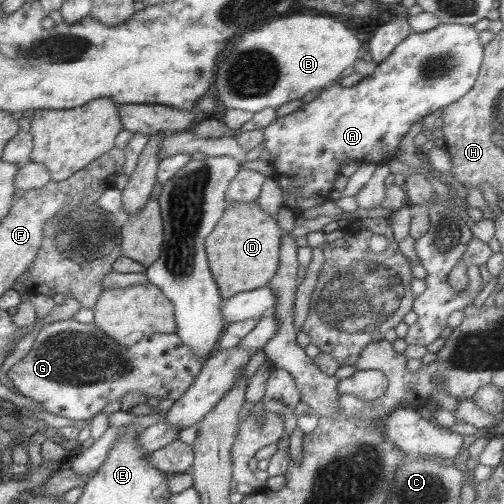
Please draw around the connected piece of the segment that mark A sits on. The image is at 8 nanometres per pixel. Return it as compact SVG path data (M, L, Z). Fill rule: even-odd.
M441 23L427 32L411 31L389 56L377 63L371 74L355 85L329 84L317 97L303 103L291 114L275 117L264 128L263 143L269 152L268 163L274 168L271 178L281 189L283 206L301 217L305 210L334 198L333 183L340 174L339 167L349 158L376 166L393 159L399 150L400 138L407 134L414 122L455 102L473 86L484 51L484 45L477 41L477 33L469 25Z

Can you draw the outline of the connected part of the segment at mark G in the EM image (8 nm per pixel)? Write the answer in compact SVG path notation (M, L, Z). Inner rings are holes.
M73 319L44 325L35 337L30 351L6 372L12 387L23 396L41 404L43 410L73 421L86 420L99 412L110 400L121 400L129 391L141 392L147 397L177 400L197 376L206 358L194 356L175 334L146 334L133 346L121 346L102 333L95 324L79 324Z

